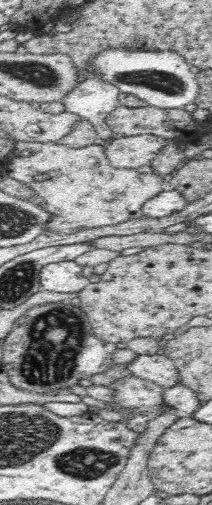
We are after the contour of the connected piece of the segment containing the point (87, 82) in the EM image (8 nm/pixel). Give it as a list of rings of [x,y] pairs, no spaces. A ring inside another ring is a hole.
[[[85,73],[85,80],[75,86],[62,102],[67,111],[87,119],[94,126],[99,142],[104,144],[115,138],[104,120],[107,114],[120,106],[121,93],[100,74]]]

